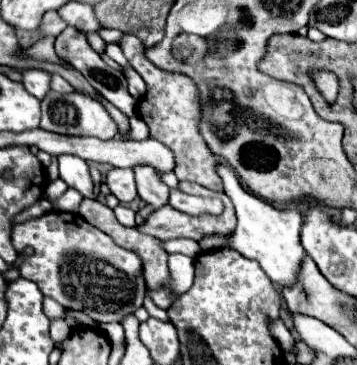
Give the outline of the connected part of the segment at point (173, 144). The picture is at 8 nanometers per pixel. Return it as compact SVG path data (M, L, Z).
M122 34L118 40L118 46L122 48L128 64L142 76L146 82L146 94L138 102L138 116L146 122L148 134L154 140L160 140L166 144L174 154L176 154L176 170L174 174L178 180L188 180L196 182L208 190L222 192L222 180L216 174L214 166L218 158L210 152L208 144L204 142L202 134L198 132L198 122L200 122L200 98L196 96L196 84L188 76L172 74L166 70L156 68L146 56L144 56L144 44L138 40L134 34Z

